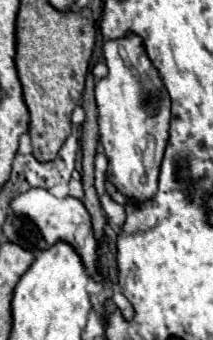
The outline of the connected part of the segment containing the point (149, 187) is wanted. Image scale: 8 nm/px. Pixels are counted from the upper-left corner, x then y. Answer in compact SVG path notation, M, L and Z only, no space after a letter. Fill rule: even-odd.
M128 32L122 38L106 40L102 52L108 76L96 82L94 96L98 106L100 142L108 158L108 178L130 200L148 200L158 190L160 162L170 136L170 96L158 68L146 54L144 40L138 34ZM150 142L154 142L154 164L146 168L144 152Z

